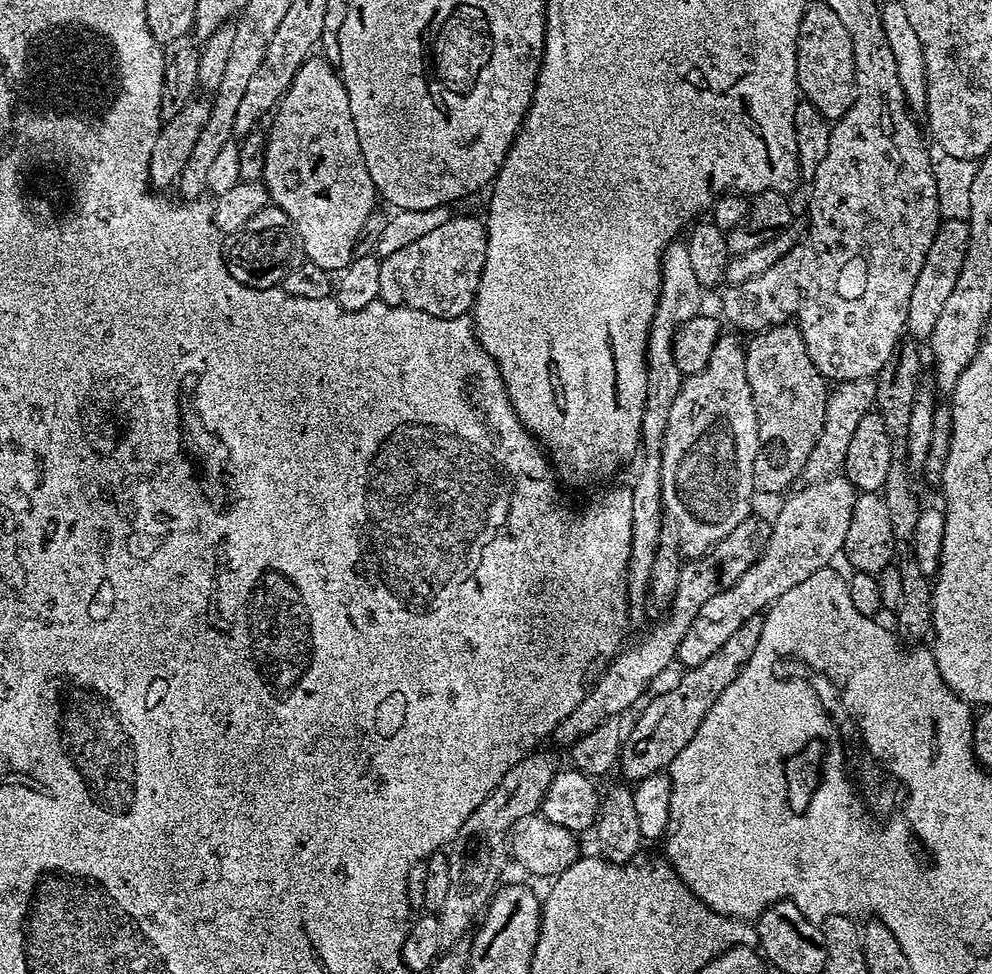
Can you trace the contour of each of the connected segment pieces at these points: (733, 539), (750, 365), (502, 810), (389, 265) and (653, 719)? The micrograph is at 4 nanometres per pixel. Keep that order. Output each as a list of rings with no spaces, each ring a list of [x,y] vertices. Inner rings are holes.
[[[745,522],[734,526],[734,530],[726,534],[711,550],[689,559],[683,565],[678,577],[677,590],[667,605],[668,613],[645,634],[643,640],[638,641],[633,648],[626,649],[621,656],[614,657],[612,665],[599,673],[601,676],[593,682],[592,689],[569,710],[567,716],[561,718],[560,725],[556,728],[556,736],[564,746],[571,746],[575,740],[585,736],[595,724],[603,724],[609,718],[619,717],[619,712],[626,711],[647,690],[648,683],[671,660],[677,659],[682,638],[686,630],[690,630],[690,622],[694,622],[698,610],[702,610],[702,606],[706,606],[706,602],[710,602],[714,594],[734,586],[734,582],[755,562],[758,540],[756,544],[756,532],[750,525],[751,523]]]
[[[795,323],[773,324],[762,332],[755,333],[747,341],[744,350],[746,362],[746,382],[750,382],[750,394],[754,398],[754,410],[758,418],[758,454],[752,463],[752,482],[757,493],[780,492],[788,487],[796,478],[801,477],[806,458],[810,458],[810,450],[814,450],[814,442],[818,442],[818,434],[822,434],[822,426],[826,422],[826,402],[830,391],[829,381],[810,362],[806,344]]]
[[[542,752],[527,753],[518,763],[512,764],[510,770],[502,776],[501,781],[472,814],[462,822],[454,839],[447,849],[449,889],[446,890],[446,902],[442,902],[439,910],[441,945],[453,944],[459,936],[465,935],[472,922],[472,916],[479,917],[488,907],[488,901],[496,895],[496,863],[500,856],[496,851],[500,848],[500,839],[505,839],[510,826],[522,817],[535,815],[544,800],[545,790],[549,788],[556,765]]]
[[[452,214],[442,226],[435,227],[430,234],[415,239],[414,242],[400,250],[383,257],[380,262],[378,286],[380,300],[394,308],[413,308],[422,310],[431,316],[458,318],[468,316],[472,303],[478,294],[478,282],[482,278],[482,266],[486,262],[486,230],[484,220],[476,216],[458,216]]]
[[[763,615],[751,616],[746,618],[746,622],[742,622],[742,626],[738,626],[738,630],[734,630],[734,634],[730,634],[730,638],[726,638],[726,642],[722,642],[722,646],[718,646],[718,650],[714,650],[714,654],[710,654],[710,658],[706,658],[701,664],[689,667],[688,672],[673,688],[668,688],[665,692],[660,692],[644,709],[640,712],[640,717],[632,724],[632,729],[627,729],[626,735],[623,737],[620,753],[618,755],[618,768],[624,771],[623,779],[628,782],[637,782],[646,778],[648,775],[654,775],[661,770],[667,769],[677,753],[682,750],[682,746],[686,746],[686,742],[690,742],[690,738],[694,736],[698,730],[698,726],[702,722],[702,718],[707,714],[708,707],[718,698],[718,694],[722,694],[722,690],[733,687],[737,683],[736,675],[743,673],[748,666],[748,660],[754,654],[754,650],[758,647],[762,638],[762,630],[766,627],[766,620]]]

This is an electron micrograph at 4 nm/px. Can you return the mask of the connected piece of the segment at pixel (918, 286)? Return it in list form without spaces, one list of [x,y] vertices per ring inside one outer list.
[[[944,220],[934,234],[934,242],[930,242],[930,250],[926,250],[922,270],[918,270],[914,291],[910,294],[910,310],[906,310],[906,332],[911,339],[917,342],[927,341],[934,326],[938,326],[942,306],[946,306],[950,294],[954,294],[954,285],[958,283],[962,262],[966,262],[970,241],[972,235],[967,220]]]

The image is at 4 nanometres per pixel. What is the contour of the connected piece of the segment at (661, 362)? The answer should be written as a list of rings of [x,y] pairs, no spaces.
[[[673,242],[664,249],[664,262],[660,265],[660,297],[657,299],[656,308],[653,310],[653,318],[648,327],[648,345],[644,353],[646,354],[646,366],[648,367],[648,385],[646,386],[646,402],[644,403],[644,413],[642,414],[642,426],[640,427],[640,446],[638,449],[638,461],[640,465],[636,468],[636,481],[633,482],[632,488],[630,487],[631,497],[631,520],[632,520],[632,537],[630,538],[630,562],[628,563],[628,602],[633,609],[640,608],[644,604],[644,600],[649,599],[649,584],[651,582],[650,570],[653,569],[654,554],[658,550],[662,543],[662,537],[660,537],[660,516],[662,520],[662,505],[664,499],[662,498],[662,482],[660,481],[660,451],[662,450],[662,442],[664,441],[664,435],[666,434],[666,422],[670,416],[670,406],[674,406],[674,398],[678,398],[678,390],[682,383],[682,377],[678,370],[678,362],[674,362],[674,350],[672,349],[672,343],[676,337],[676,331],[681,328],[690,318],[701,315],[702,308],[700,308],[700,293],[702,293],[702,287],[698,282],[698,278],[694,276],[694,269],[690,266],[690,254],[688,253],[688,245],[684,242]]]

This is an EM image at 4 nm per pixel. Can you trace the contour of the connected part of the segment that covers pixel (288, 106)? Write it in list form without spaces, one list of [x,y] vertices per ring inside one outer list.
[[[323,55],[309,56],[272,118],[272,129],[266,132],[262,177],[271,203],[294,222],[306,259],[329,274],[339,273],[356,255],[358,234],[378,204],[339,71]]]

